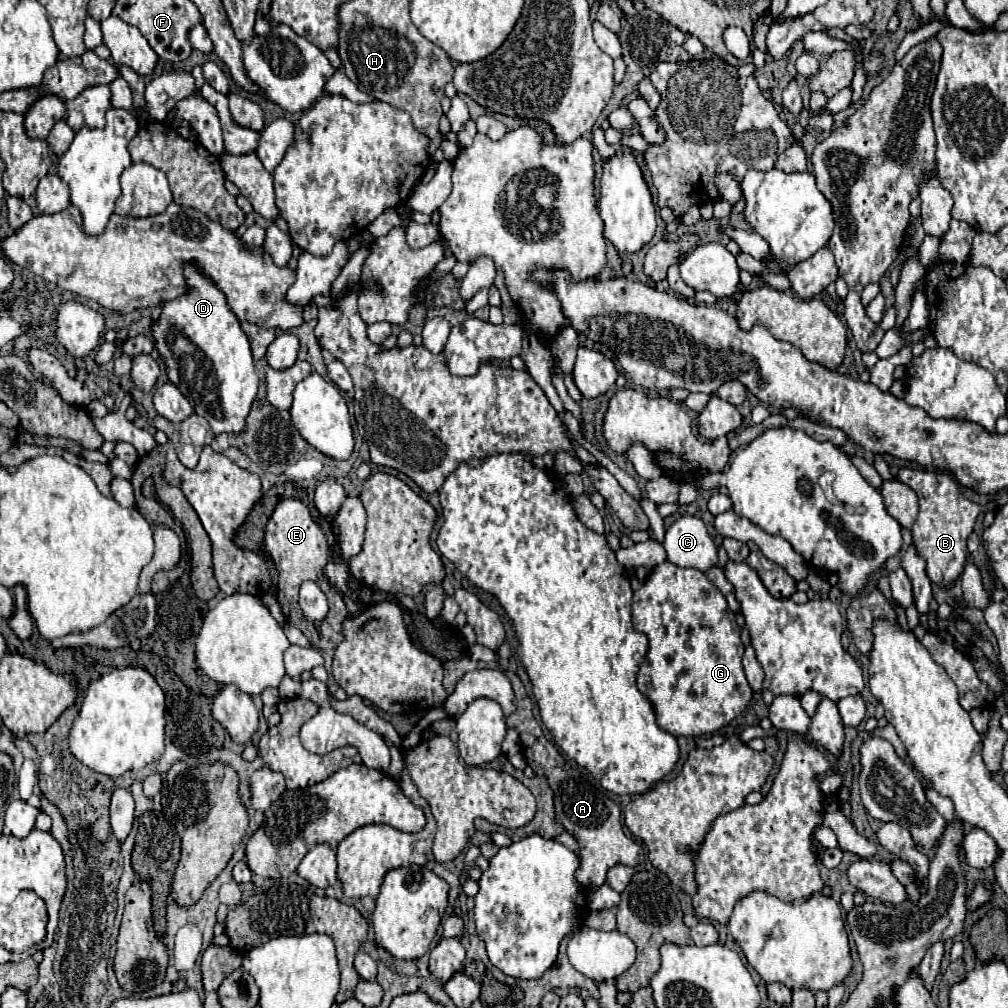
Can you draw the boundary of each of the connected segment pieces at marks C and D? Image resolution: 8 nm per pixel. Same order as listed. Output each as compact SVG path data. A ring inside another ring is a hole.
M682 515L668 529L664 539L668 561L678 567L694 567L706 571L718 565L716 545L700 517Z
M194 261L184 263L184 279L186 279L188 291L172 301L162 301L162 313L150 327L156 349L166 365L168 379L176 387L180 387L182 395L194 405L194 411L210 423L214 435L240 433L240 431L244 431L244 421L246 421L250 405L256 397L258 381L260 381L254 371L254 359L252 359L248 337L242 331L236 315L232 315L232 311L226 303L226 295L198 267L198 263L194 263Z

